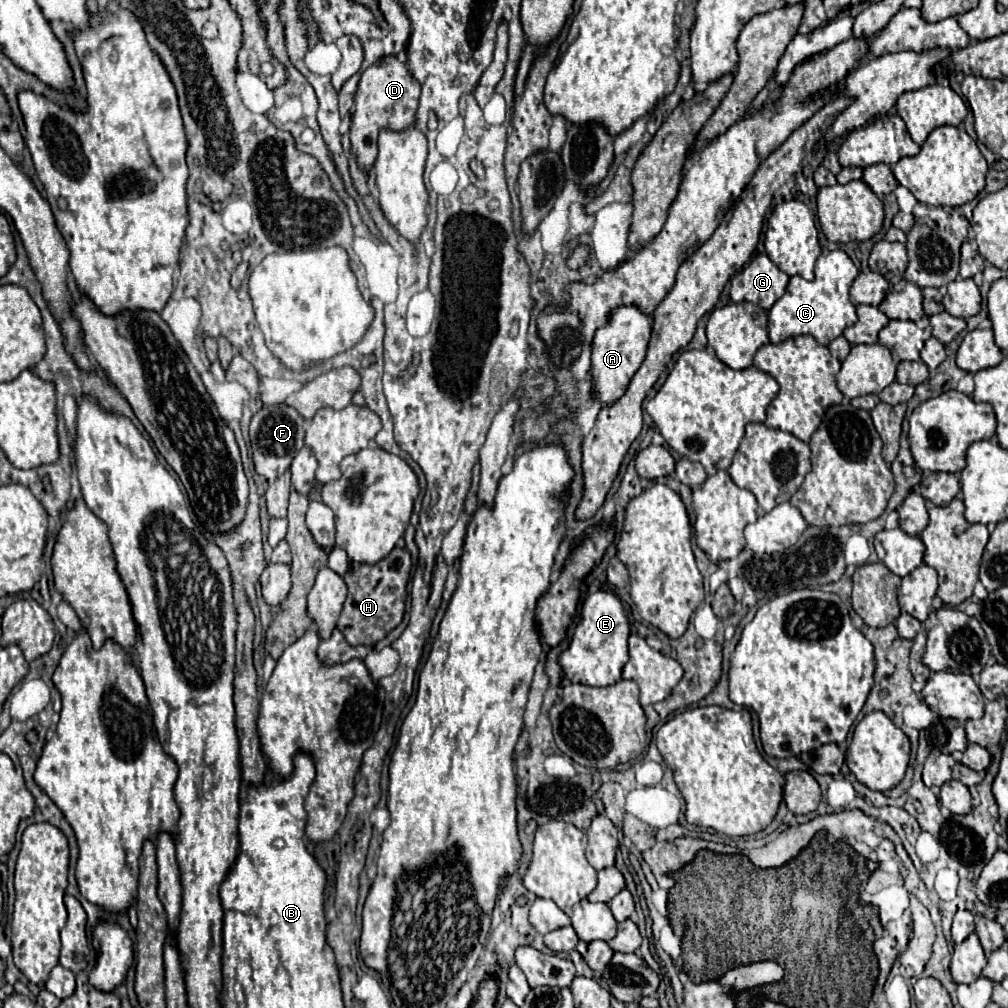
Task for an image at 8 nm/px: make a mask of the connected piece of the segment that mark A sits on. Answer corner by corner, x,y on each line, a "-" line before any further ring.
636,306
612,308
606,326
596,330
592,348
592,376
594,376
594,396
602,400
602,404
612,404
612,400
618,400
626,392
632,376
636,374
646,356
650,332
652,332
652,316
644,314

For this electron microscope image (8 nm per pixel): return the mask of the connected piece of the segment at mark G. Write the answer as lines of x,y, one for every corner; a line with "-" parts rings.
758,254
742,270
732,276
732,302
752,302
770,310
772,304
786,292
788,274
784,274
766,254

